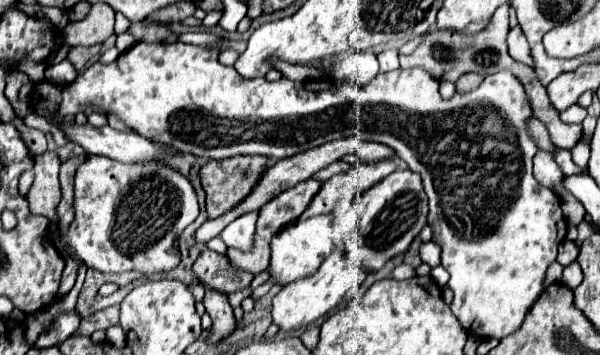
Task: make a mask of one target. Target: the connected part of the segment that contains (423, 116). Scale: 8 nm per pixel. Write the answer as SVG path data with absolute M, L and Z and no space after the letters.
M137 42L135 46L131 46L127 52L119 54L119 58L111 64L93 64L85 70L85 74L79 74L75 82L71 82L69 86L55 86L47 80L39 82L35 86L35 94L33 94L33 108L37 114L53 114L53 122L59 120L67 120L73 118L77 112L115 112L131 130L137 130L139 134L157 140L161 144L167 144L179 152L189 152L193 156L199 158L229 158L229 156L239 156L239 154L261 154L267 158L273 158L273 162L295 156L299 152L311 150L315 146L321 146L325 142L337 140L337 138L347 138L347 136L359 136L361 140L369 140L369 142L383 142L385 146L391 146L397 154L397 158L405 160L409 170L421 174L423 178L423 186L425 192L429 196L429 216L427 216L427 224L433 228L433 242L441 246L441 264L443 268L451 274L449 278L449 288L453 290L455 298L451 302L451 310L457 316L457 320L461 322L463 330L475 338L483 336L495 336L495 338L505 338L509 334L513 334L521 324L525 314L529 312L529 308L533 306L533 302L539 298L539 294L543 292L543 280L545 280L545 270L551 262L555 262L557 256L557 244L563 242L565 234L567 234L567 222L561 214L561 200L555 192L551 192L549 188L541 186L535 178L533 178L533 156L537 154L539 146L535 144L535 140L529 134L529 120L533 118L533 110L529 104L529 98L525 94L523 84L511 74L511 72L495 72L491 76L487 76L479 88L471 90L471 92L455 92L453 98L443 100L439 96L439 82L435 78L431 78L423 68L409 68L409 70L393 70L387 74L377 74L369 84L365 86L357 86L351 82L333 82L333 80L307 80L307 82L291 82L287 78L279 78L275 82L267 82L265 78L255 78L255 80L243 80L233 66L223 66L217 60L219 52L217 50L207 50L205 46L191 46L191 44L183 44L183 42L171 42L171 44L149 44L149 42Z

